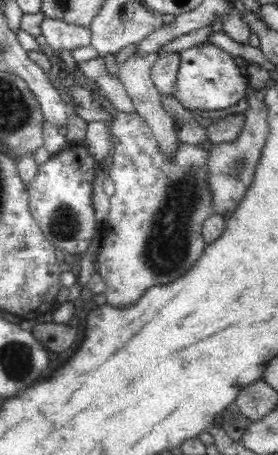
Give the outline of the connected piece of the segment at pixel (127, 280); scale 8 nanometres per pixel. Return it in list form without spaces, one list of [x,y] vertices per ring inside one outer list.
[[[106,96],[102,100],[102,108],[110,116],[110,158],[108,158],[108,176],[116,186],[116,194],[110,198],[112,208],[102,226],[102,246],[100,246],[100,276],[106,282],[106,300],[114,308],[128,308],[138,302],[138,298],[150,286],[172,284],[180,276],[192,270],[192,266],[200,260],[206,250],[204,240],[204,222],[216,214],[216,202],[210,192],[210,164],[208,150],[176,142],[174,154],[168,158],[160,152],[158,140],[154,138],[152,128],[138,112],[122,112],[118,110]]]

